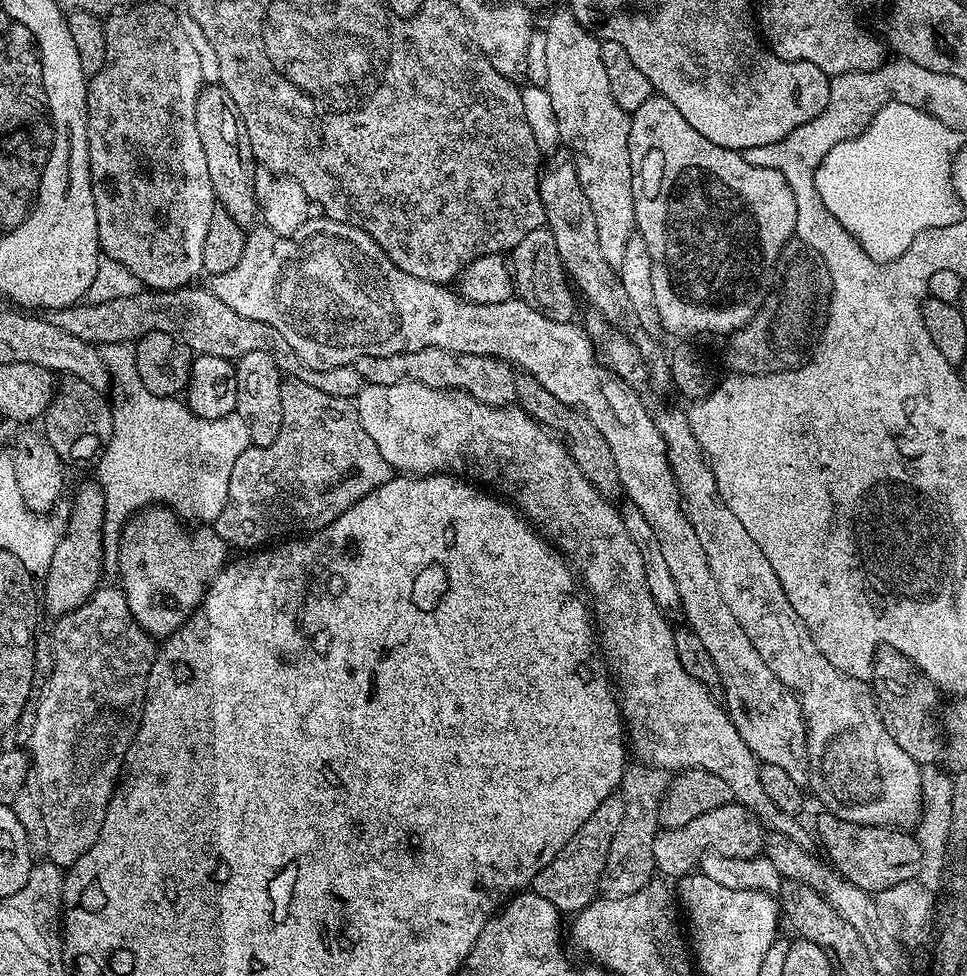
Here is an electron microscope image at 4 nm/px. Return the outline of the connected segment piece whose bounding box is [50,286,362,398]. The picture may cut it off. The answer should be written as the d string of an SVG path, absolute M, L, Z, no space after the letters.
M196 287L175 288L169 292L141 290L132 297L115 298L110 302L81 302L55 309L50 319L54 326L66 330L66 334L74 334L74 338L82 338L82 342L97 346L124 344L127 340L135 342L151 332L165 332L177 336L194 354L214 354L233 362L239 360L242 354L250 354L250 350L266 350L266 354L270 354L280 367L281 373L294 380L310 382L310 386L322 390L322 394L330 394L334 398L355 398L360 393L362 381L355 364L314 370L306 366L298 354L294 354L294 346L290 346L290 342L286 342L274 326L246 318L238 314L238 310L226 306L226 302L222 302L222 298L215 296L207 287Z

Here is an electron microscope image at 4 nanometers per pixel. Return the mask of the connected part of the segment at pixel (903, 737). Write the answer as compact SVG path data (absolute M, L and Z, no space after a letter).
M880 650L877 651L876 662L872 666L870 687L890 738L894 738L894 742L898 742L898 746L902 746L902 750L906 750L906 754L910 754L910 758L914 758L914 762L922 766L934 763L939 756L941 759L942 736L938 731L936 707L942 696L935 682L921 672L915 662L906 658L906 654Z

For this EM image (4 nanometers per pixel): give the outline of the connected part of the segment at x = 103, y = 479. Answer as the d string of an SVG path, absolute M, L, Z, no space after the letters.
M109 355L107 362L108 373L112 375L112 437L98 460L98 487L104 492L105 549L115 549L124 525L149 506L167 506L188 522L215 522L218 514L222 514L222 506L226 506L234 462L238 462L238 454L250 446L246 422L235 414L226 418L198 418L183 399L150 394L150 390L142 386L142 378L136 374L135 355Z

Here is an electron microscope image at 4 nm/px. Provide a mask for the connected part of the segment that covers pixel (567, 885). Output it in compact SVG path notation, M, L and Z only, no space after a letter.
M613 794L605 798L598 810L594 810L594 814L590 814L590 818L578 826L578 834L574 834L574 838L562 846L554 862L547 864L536 876L534 891L546 898L548 905L555 911L557 908L560 912L575 914L597 899L602 870L606 866L606 854L610 854L610 842L614 842L614 834L618 834L618 826L622 826L623 817L623 795Z

